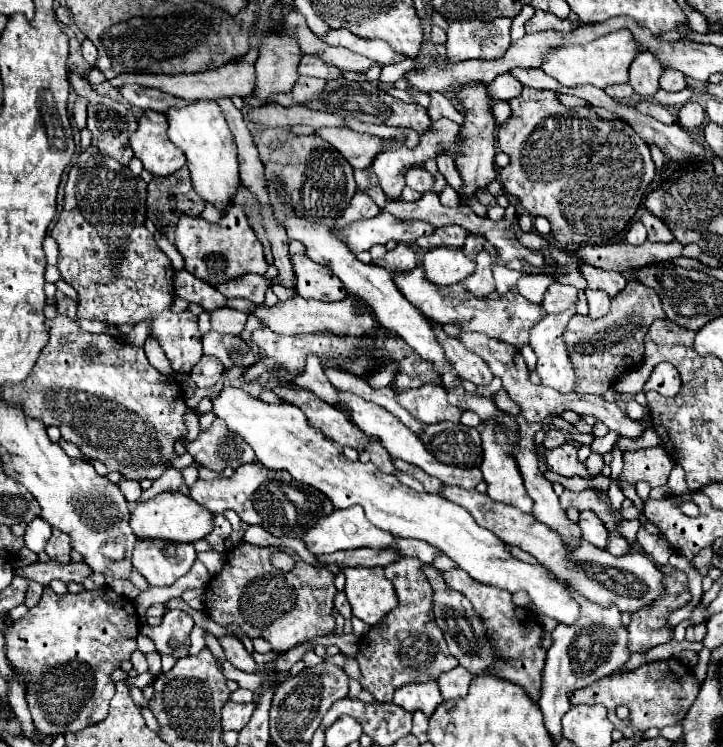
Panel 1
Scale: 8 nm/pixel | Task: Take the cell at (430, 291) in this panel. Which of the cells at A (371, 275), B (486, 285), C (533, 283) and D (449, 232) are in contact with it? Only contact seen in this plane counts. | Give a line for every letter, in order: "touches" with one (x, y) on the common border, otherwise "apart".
A: touches (409, 300)
B: touches (474, 294)
C: touches (528, 299)
D: apart

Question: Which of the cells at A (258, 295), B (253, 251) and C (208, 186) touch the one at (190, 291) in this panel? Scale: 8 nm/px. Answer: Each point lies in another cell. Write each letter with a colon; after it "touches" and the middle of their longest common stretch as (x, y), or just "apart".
A: touches (221, 293)
B: touches (198, 277)
C: apart

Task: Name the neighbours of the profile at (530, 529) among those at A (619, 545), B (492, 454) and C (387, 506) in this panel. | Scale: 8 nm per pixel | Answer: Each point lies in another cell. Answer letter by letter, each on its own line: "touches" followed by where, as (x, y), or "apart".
A: touches (614, 555)
B: touches (507, 504)
C: touches (475, 520)

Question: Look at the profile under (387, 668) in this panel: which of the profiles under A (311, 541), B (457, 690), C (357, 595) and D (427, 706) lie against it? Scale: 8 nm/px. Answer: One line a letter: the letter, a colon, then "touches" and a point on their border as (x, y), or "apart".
A: touches (414, 557)
B: touches (446, 671)
C: touches (394, 592)
D: touches (409, 684)

